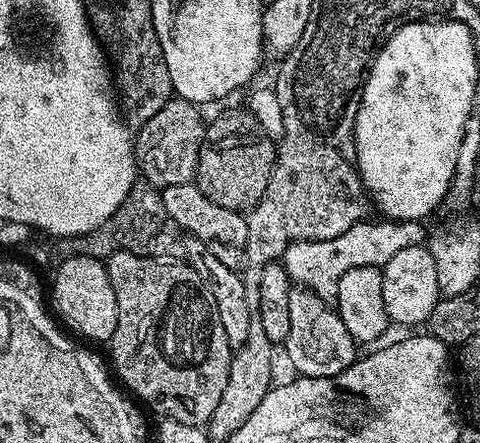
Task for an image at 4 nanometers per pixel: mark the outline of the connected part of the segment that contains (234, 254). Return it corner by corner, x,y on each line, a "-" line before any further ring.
193,182
167,186
161,189
161,197
166,217
178,229
184,230
199,242
203,242
207,250
211,250
211,254
215,254
215,258
223,262
223,266
237,268
242,263
249,233
249,221
242,213
227,210
223,206
215,206
215,202
211,202
211,198
204,196

